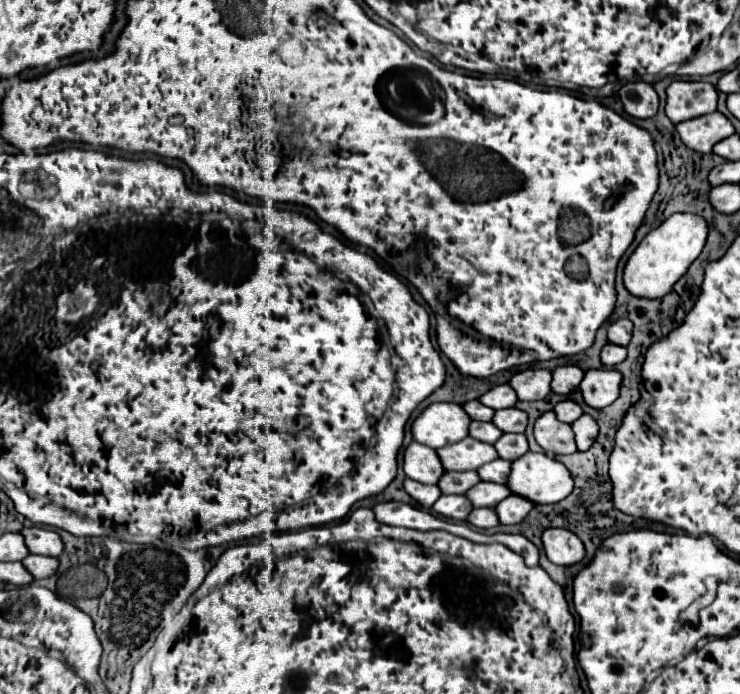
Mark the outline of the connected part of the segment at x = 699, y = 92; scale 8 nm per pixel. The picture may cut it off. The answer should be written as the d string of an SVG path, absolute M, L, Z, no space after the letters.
M675 80L667 88L665 114L673 124L717 110L717 90L707 82Z

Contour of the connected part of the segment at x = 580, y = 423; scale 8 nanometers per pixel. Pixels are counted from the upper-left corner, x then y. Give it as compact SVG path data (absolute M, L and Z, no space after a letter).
M583 414L583 416L577 418L571 426L573 426L573 432L575 432L577 450L581 450L581 452L589 450L589 448L593 446L593 442L595 442L597 434L599 434L599 426L597 426L597 422L595 422L591 416Z

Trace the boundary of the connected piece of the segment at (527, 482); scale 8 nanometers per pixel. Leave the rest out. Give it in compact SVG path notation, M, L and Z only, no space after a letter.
M527 452L513 462L507 488L533 504L557 504L571 494L573 478L555 458Z

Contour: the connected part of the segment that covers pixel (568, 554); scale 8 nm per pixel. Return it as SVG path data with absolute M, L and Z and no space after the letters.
M547 528L541 534L545 556L559 566L573 566L583 560L585 548L575 534L565 528Z

